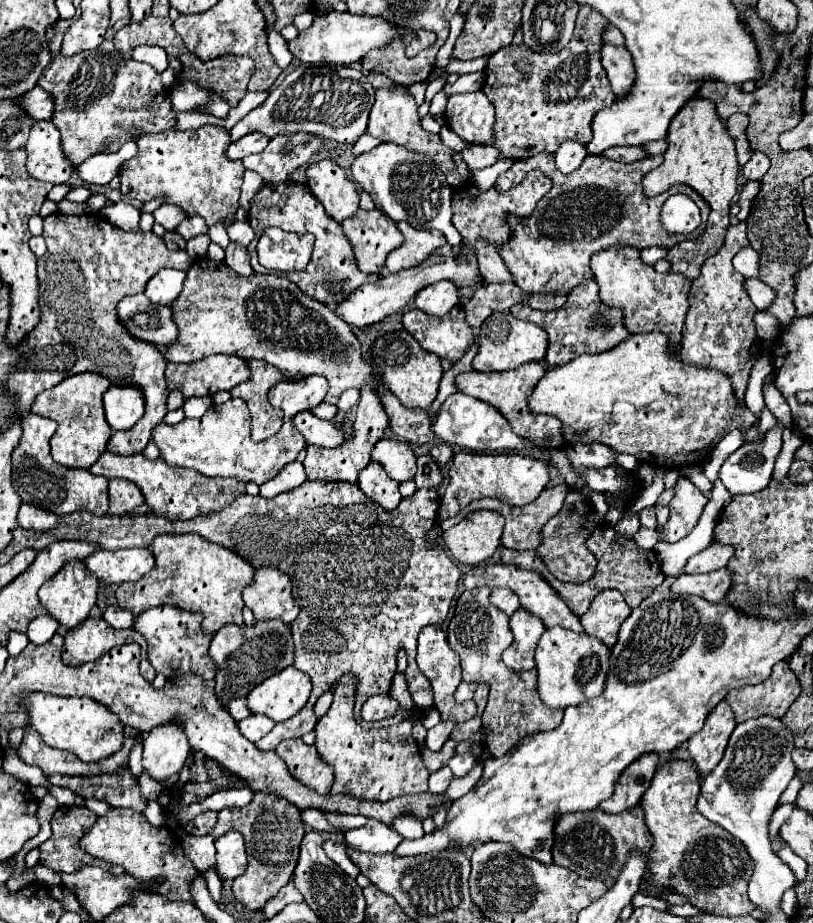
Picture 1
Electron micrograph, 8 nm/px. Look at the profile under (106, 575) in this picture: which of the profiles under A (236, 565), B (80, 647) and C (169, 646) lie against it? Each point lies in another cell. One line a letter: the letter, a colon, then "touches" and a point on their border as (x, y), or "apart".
A: touches (147, 572)
B: apart
C: apart

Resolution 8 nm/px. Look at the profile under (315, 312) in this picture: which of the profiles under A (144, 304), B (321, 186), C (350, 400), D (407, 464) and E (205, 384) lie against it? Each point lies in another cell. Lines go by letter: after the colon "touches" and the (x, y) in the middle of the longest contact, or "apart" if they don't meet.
A: touches (175, 325)
B: apart
C: touches (344, 391)
D: touches (403, 439)
E: touches (207, 356)

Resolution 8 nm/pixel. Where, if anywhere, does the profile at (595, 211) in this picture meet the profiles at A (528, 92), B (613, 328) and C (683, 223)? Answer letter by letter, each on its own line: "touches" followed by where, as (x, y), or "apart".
A: touches (535, 154)
B: touches (578, 285)
C: touches (692, 200)

